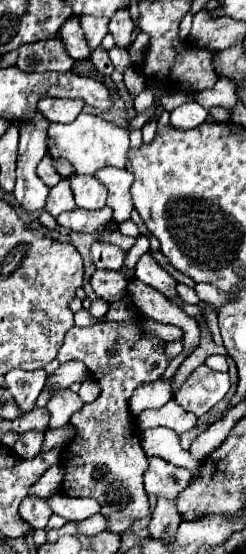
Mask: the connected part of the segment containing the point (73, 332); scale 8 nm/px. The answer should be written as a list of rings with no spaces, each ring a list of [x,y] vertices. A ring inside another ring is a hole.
[[[137,319],[101,321],[91,327],[71,327],[57,355],[59,363],[73,359],[83,361],[93,373],[93,379],[101,385],[101,395],[93,403],[83,405],[71,419],[77,435],[65,451],[65,479],[61,487],[65,495],[87,495],[97,499],[101,503],[101,513],[111,521],[109,531],[113,533],[123,533],[131,527],[131,521],[151,513],[149,497],[143,489],[143,473],[149,461],[141,447],[141,431],[129,413],[127,401],[139,383],[159,379],[169,367],[171,359],[161,345],[163,339],[145,335]],[[113,347],[117,347],[117,353],[109,355],[107,349]]]

